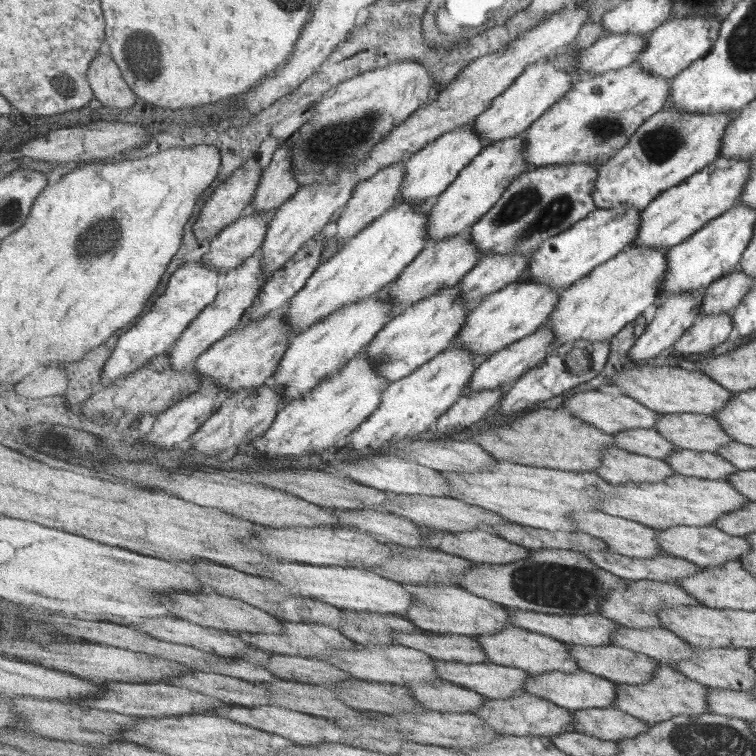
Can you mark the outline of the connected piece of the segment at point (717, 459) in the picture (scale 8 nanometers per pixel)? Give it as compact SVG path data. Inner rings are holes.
M679 449L665 460L671 464L676 475L706 480L725 480L727 475L733 475L737 471L728 460L711 452Z

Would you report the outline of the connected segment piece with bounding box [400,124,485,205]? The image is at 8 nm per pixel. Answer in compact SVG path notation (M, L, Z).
M466 125L463 129L447 132L423 150L404 161L406 167L405 180L401 187L400 200L409 205L425 205L441 196L458 178L459 173L473 162L485 148L485 142L474 130L474 126Z

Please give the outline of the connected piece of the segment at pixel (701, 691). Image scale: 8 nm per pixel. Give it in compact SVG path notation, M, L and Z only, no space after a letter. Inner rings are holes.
M663 664L656 671L653 680L645 684L619 683L614 707L623 712L631 713L651 725L671 720L681 714L702 715L708 712L706 701L707 687L702 682L685 676L680 670L669 664Z

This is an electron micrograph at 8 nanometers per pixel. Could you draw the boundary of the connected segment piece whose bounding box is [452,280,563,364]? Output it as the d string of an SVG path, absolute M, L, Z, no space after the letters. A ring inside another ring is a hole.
M519 280L508 284L503 290L486 296L486 299L468 314L466 323L452 345L468 348L479 364L510 344L531 336L543 327L556 309L563 290L554 290L548 284Z

